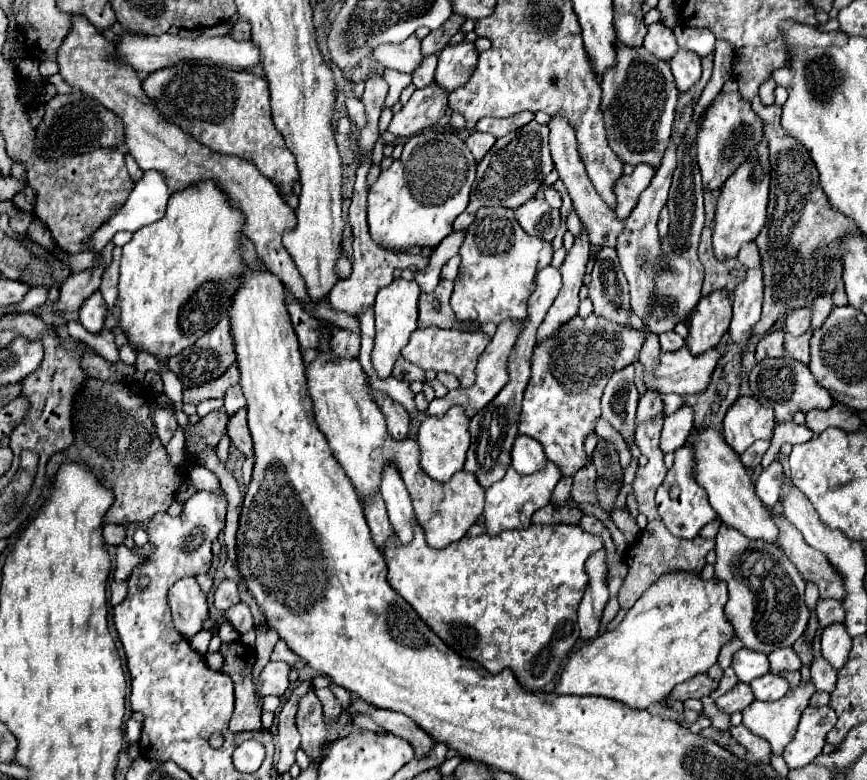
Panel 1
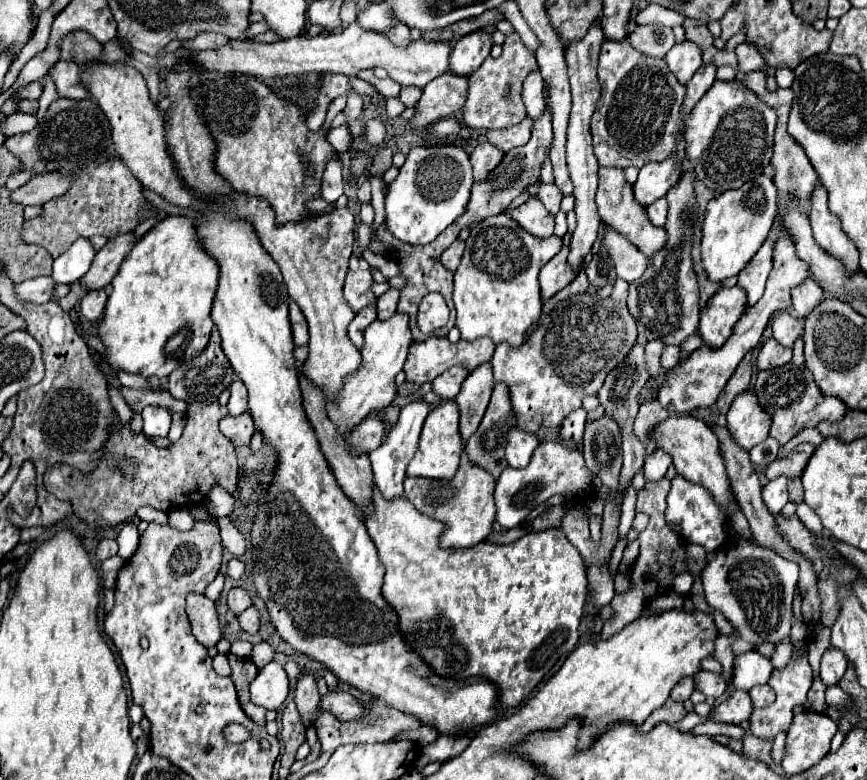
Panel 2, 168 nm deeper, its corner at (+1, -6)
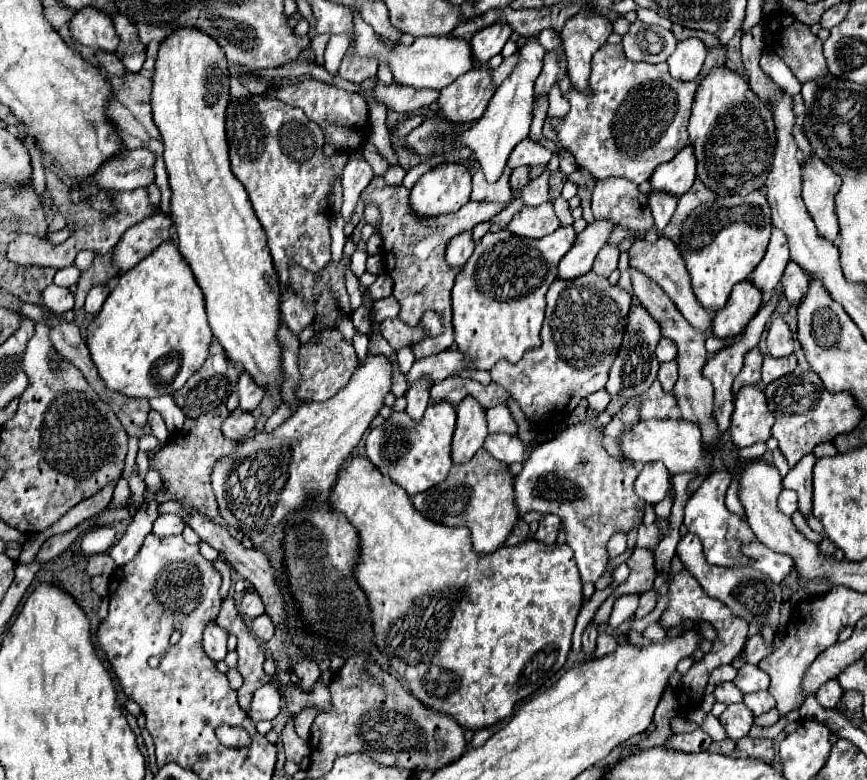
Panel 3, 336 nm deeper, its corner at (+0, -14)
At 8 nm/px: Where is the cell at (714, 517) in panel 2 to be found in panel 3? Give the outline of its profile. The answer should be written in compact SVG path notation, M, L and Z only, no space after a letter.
M715 470L687 500L685 504L685 520L683 524L695 536L699 536L703 544L703 554L709 564L717 566L751 566L765 572L775 582L781 582L793 568L793 560L787 554L777 554L763 546L749 526L725 508L725 492L729 488L729 472Z

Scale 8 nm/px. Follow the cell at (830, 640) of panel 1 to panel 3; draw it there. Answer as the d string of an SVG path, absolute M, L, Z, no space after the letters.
M837 678L825 682L825 686L821 686L821 688L817 690L817 700L819 700L819 704L821 704L823 708L835 708L835 706L839 704L841 696L843 696L843 690L841 690Z

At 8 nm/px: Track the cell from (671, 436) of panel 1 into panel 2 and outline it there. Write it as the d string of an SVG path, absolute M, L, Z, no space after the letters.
M654 450L644 462L644 468L642 468L644 478L648 482L662 480L666 476L666 470L670 464L672 464L672 458L668 458L668 454L664 454L664 450Z

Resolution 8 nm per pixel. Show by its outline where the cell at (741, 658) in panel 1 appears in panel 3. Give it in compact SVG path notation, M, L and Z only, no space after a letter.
M745 664L743 668L739 668L737 678L733 682L743 694L769 688L769 676L755 664Z

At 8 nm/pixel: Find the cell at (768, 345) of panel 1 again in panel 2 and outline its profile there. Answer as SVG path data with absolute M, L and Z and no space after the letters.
M770 338L760 348L756 366L758 366L758 370L770 370L770 368L778 368L778 366L788 364L790 360L792 360L792 348L784 348L774 338Z

